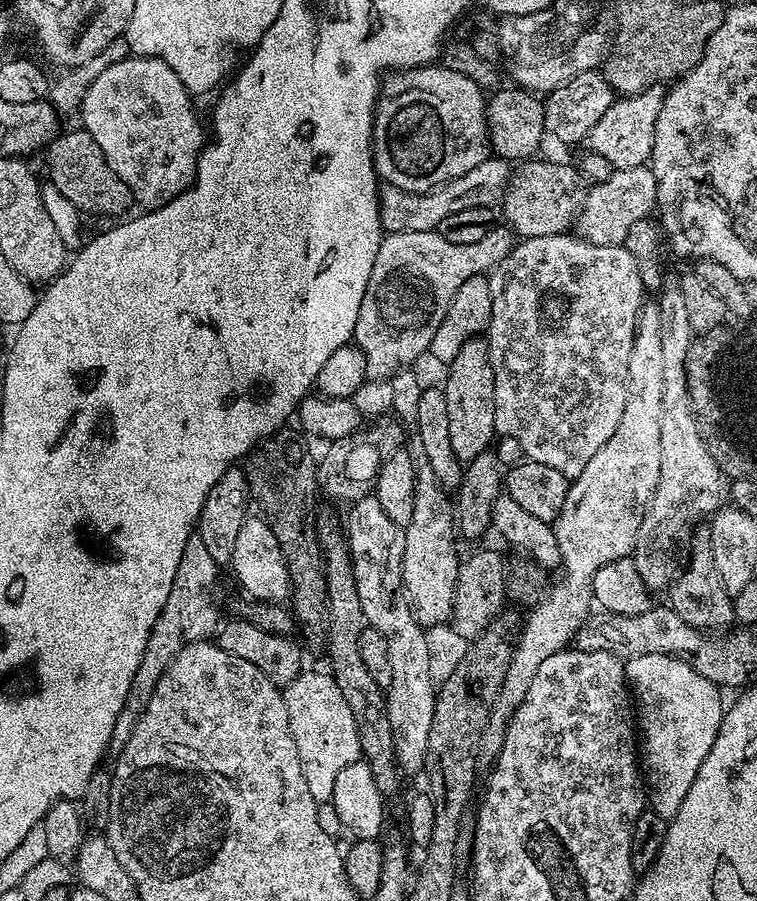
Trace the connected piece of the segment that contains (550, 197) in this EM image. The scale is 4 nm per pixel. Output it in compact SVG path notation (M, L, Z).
M532 158L523 165L524 177L505 192L502 201L504 216L511 231L517 237L558 236L567 233L575 225L576 215L588 193L584 176L570 163L555 164L552 160Z

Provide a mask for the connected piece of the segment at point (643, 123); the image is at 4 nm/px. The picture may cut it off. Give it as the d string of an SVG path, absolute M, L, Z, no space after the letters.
M655 84L633 96L621 95L613 99L610 110L606 110L588 131L587 147L602 154L615 169L645 167L652 158L654 126L658 122L658 110L662 108L665 91L664 84Z

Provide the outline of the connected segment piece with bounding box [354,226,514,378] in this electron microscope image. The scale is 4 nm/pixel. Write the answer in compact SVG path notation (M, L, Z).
M492 226L478 242L456 245L434 232L389 232L378 246L378 258L374 258L374 270L370 270L370 282L366 282L366 294L362 294L362 306L358 310L358 322L354 331L355 347L364 352L365 373L372 378L391 378L402 368L415 365L420 355L432 347L434 334L446 318L446 310L458 294L458 286L470 278L487 273L501 264L514 247L514 236L507 227Z

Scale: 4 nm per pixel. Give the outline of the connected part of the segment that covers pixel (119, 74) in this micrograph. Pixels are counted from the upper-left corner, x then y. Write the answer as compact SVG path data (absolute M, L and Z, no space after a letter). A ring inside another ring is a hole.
M130 55L122 62L114 62L114 66L106 66L102 74L90 82L78 105L83 131L89 132L98 142L98 150L106 158L110 170L130 186L133 201L145 209L151 210L172 200L191 188L196 179L196 163L200 150L206 143L206 132L200 129L200 120L192 109L193 97L182 86L182 78L166 66L164 60L157 56Z

